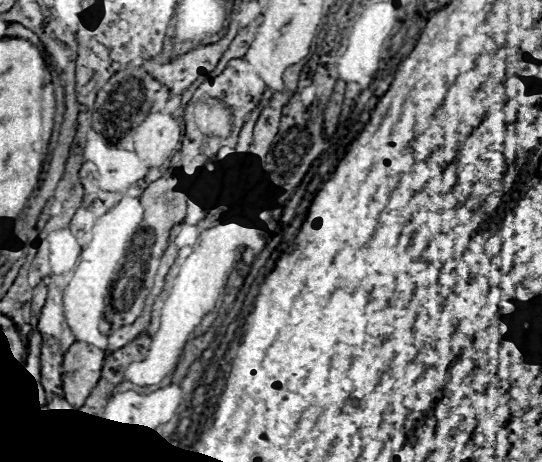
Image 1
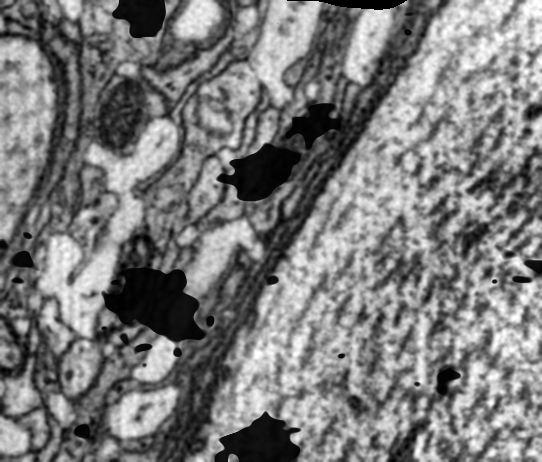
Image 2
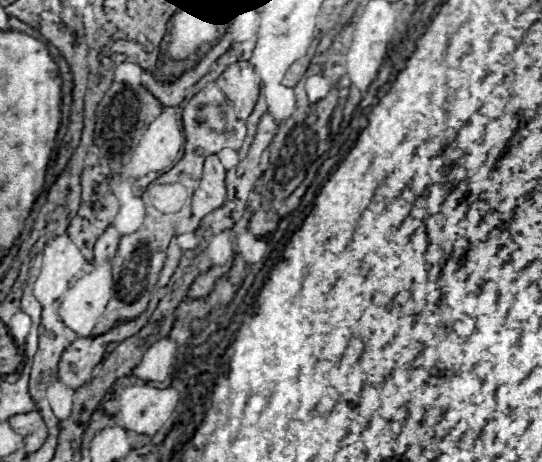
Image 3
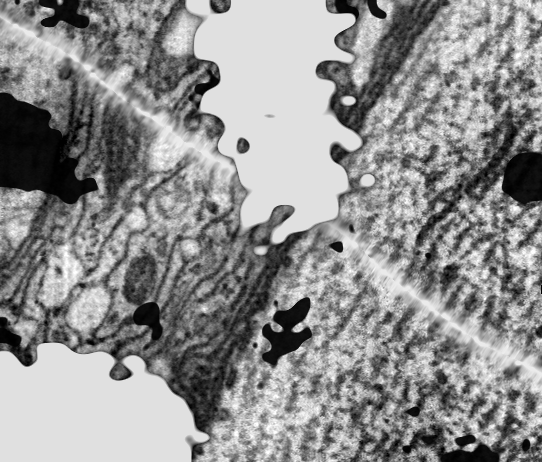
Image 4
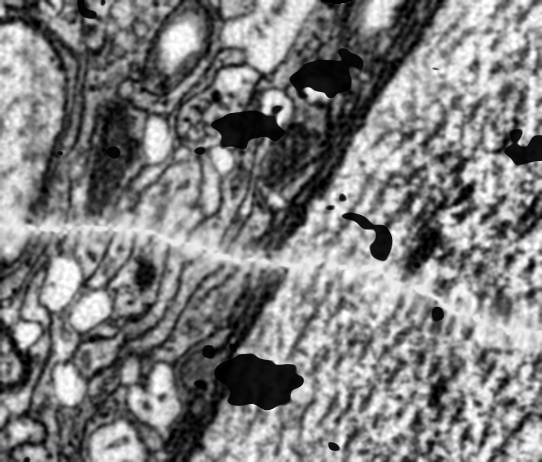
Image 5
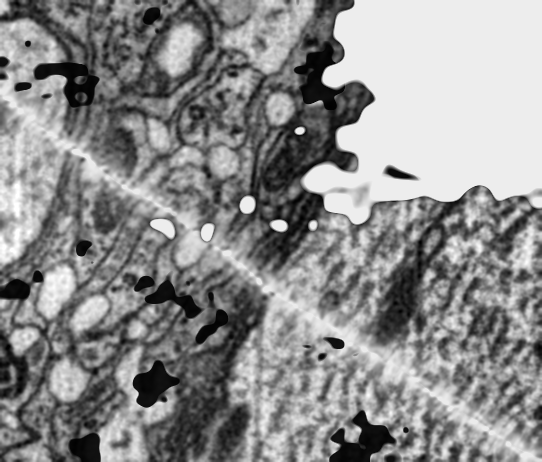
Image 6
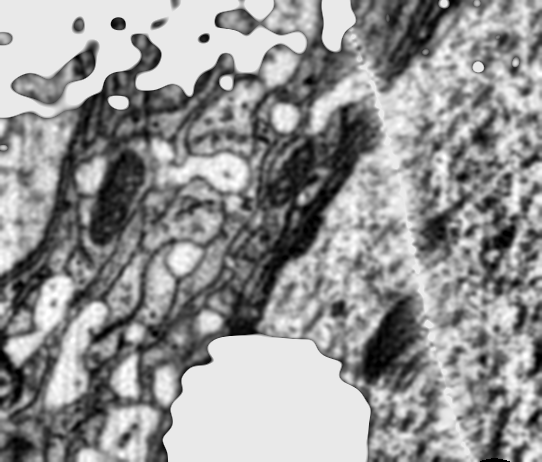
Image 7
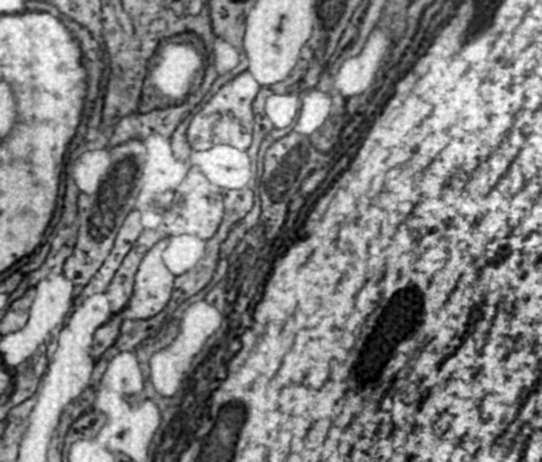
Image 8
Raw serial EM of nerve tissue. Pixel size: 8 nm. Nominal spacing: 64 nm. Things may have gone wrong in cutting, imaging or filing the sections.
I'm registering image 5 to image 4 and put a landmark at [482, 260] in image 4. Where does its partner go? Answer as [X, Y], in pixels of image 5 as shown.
[479, 261]

